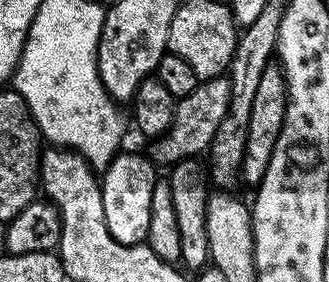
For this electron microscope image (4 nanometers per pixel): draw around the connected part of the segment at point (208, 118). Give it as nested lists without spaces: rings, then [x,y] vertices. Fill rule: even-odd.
[[[226,75],[214,76],[212,80],[200,82],[193,94],[178,97],[171,129],[152,143],[155,145],[149,151],[150,159],[156,165],[170,166],[202,157],[202,152],[204,155],[211,147],[213,134],[217,134],[217,126],[221,126],[221,118],[225,118],[225,110],[229,110],[230,89],[231,81]]]

